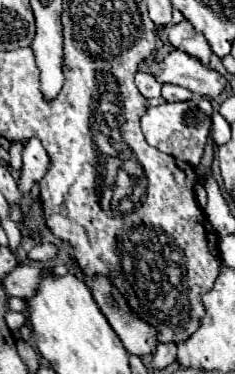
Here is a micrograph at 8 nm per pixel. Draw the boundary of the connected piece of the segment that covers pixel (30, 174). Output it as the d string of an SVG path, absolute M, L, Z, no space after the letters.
M33 137L25 145L25 151L23 151L23 167L21 167L19 179L17 179L17 185L19 185L19 191L21 191L23 197L27 197L31 193L33 183L39 181L45 175L47 163L49 163L49 157L47 157L41 141L37 137Z

